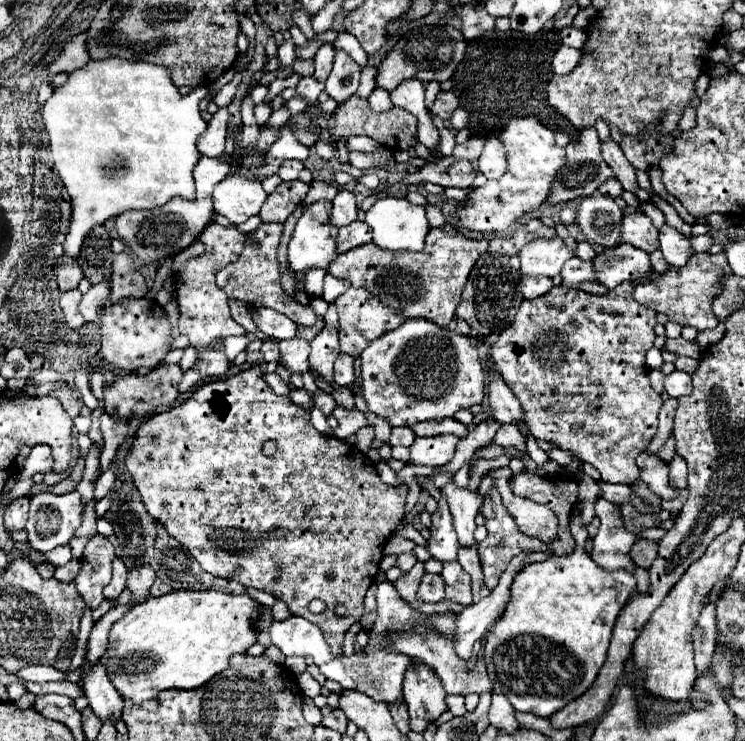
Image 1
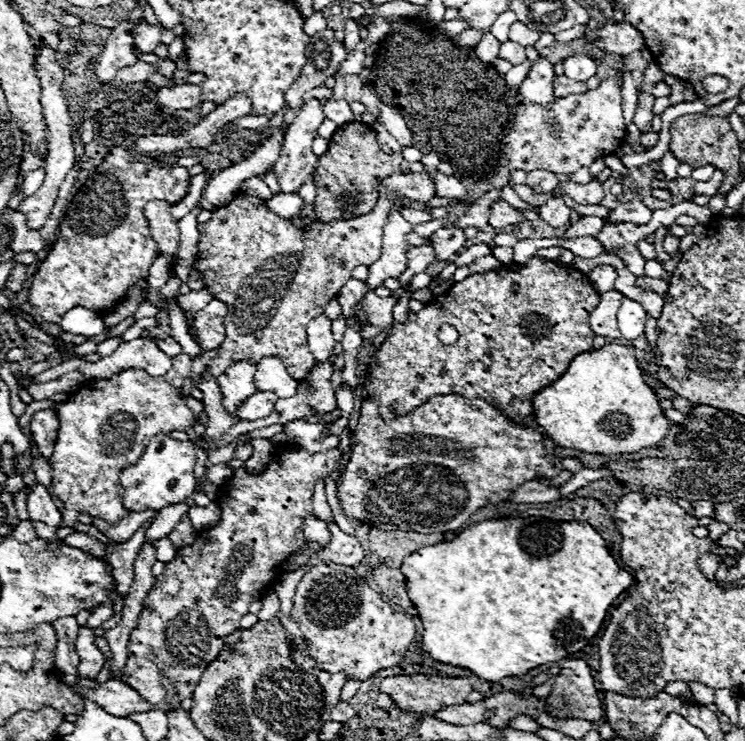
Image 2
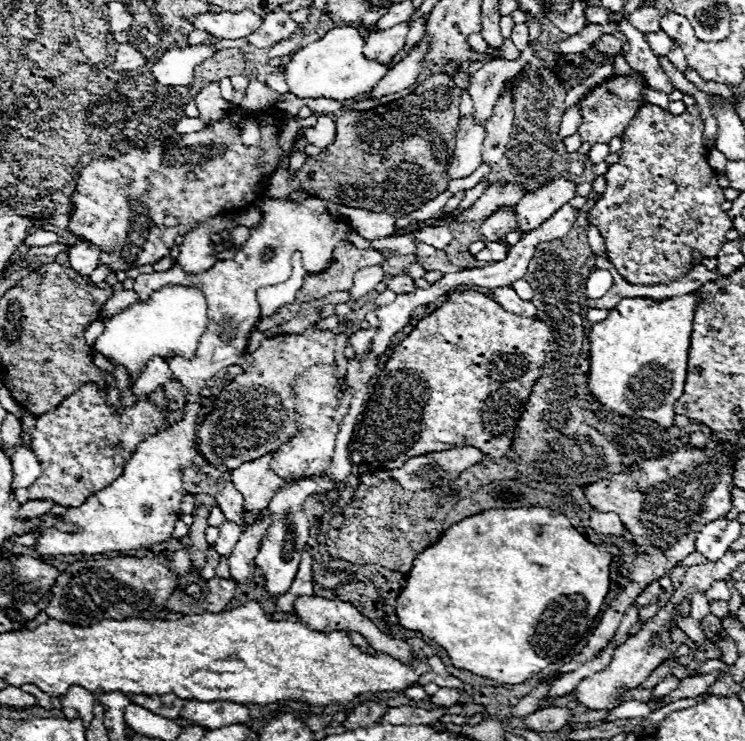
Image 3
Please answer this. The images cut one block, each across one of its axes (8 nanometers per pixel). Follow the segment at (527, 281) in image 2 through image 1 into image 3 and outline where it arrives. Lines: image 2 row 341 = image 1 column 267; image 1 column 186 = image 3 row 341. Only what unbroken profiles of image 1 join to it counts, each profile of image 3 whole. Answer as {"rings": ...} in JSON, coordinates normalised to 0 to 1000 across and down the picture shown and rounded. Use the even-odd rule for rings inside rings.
{"rings":[[[642,391],[607,394],[591,416],[566,429],[558,443],[529,467],[472,588],[470,621],[505,634],[526,634],[561,613],[604,607],[609,602],[636,602],[658,618],[679,615],[687,605],[690,580],[706,553],[714,521],[728,505],[738,459],[738,440],[722,429],[679,421]]]}

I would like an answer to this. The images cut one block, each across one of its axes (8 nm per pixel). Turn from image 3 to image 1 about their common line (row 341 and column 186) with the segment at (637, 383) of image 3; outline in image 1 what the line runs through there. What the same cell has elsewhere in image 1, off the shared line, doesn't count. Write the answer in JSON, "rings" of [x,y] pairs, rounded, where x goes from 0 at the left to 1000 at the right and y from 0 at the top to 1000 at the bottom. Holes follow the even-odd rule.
{"rings":[[[236,796],[212,807],[199,807],[188,818],[180,818],[164,837],[153,839],[145,864],[156,864],[145,869],[142,883],[132,891],[142,899],[145,915],[158,931],[164,945],[177,945],[180,950],[191,950],[207,945],[212,934],[226,928],[260,931],[277,923],[290,910],[306,901],[306,891],[311,883],[328,883],[341,866],[344,853],[338,850],[338,839],[349,831],[349,815],[338,810],[330,799],[306,802],[293,796]]]}

